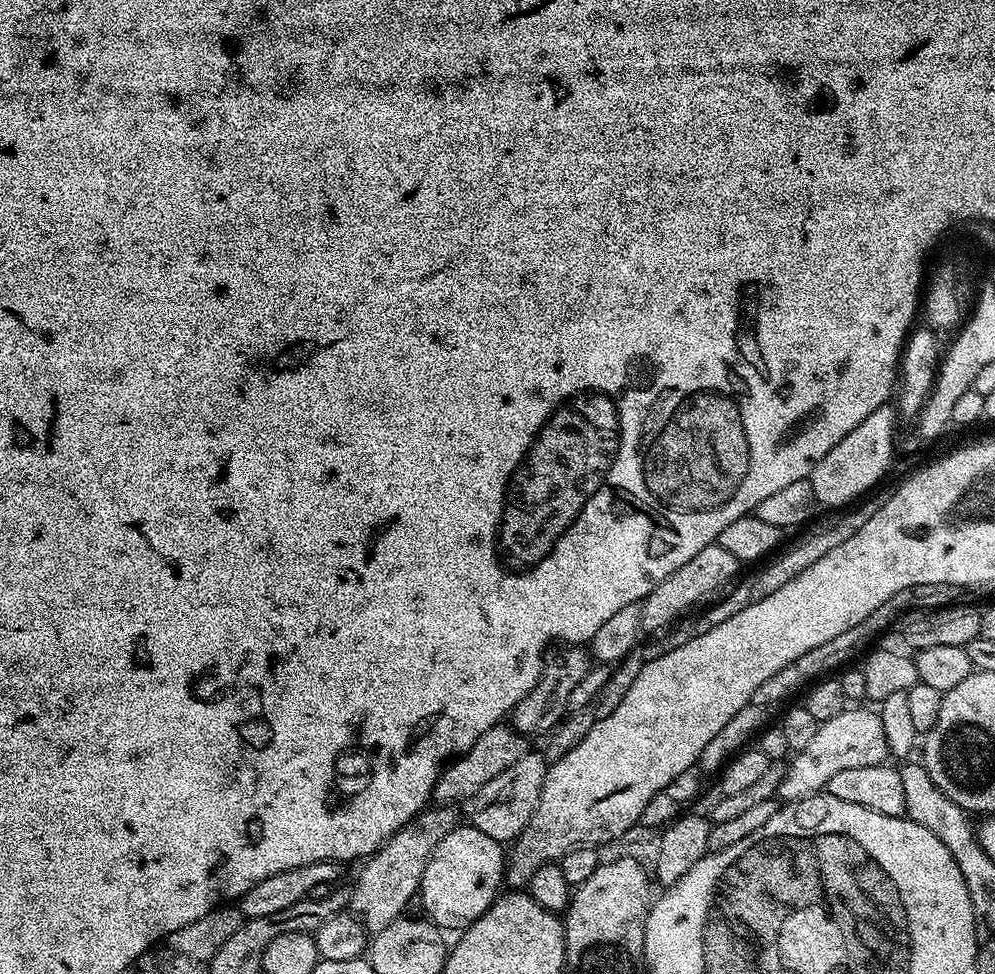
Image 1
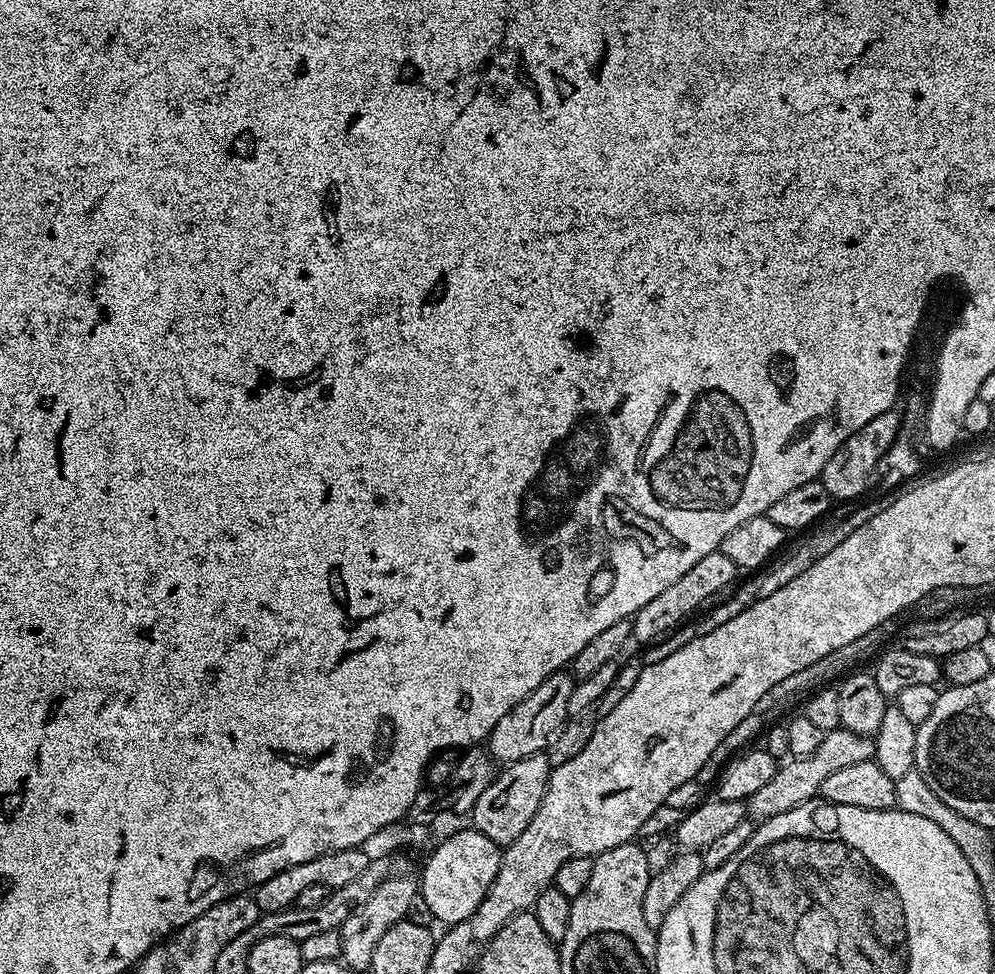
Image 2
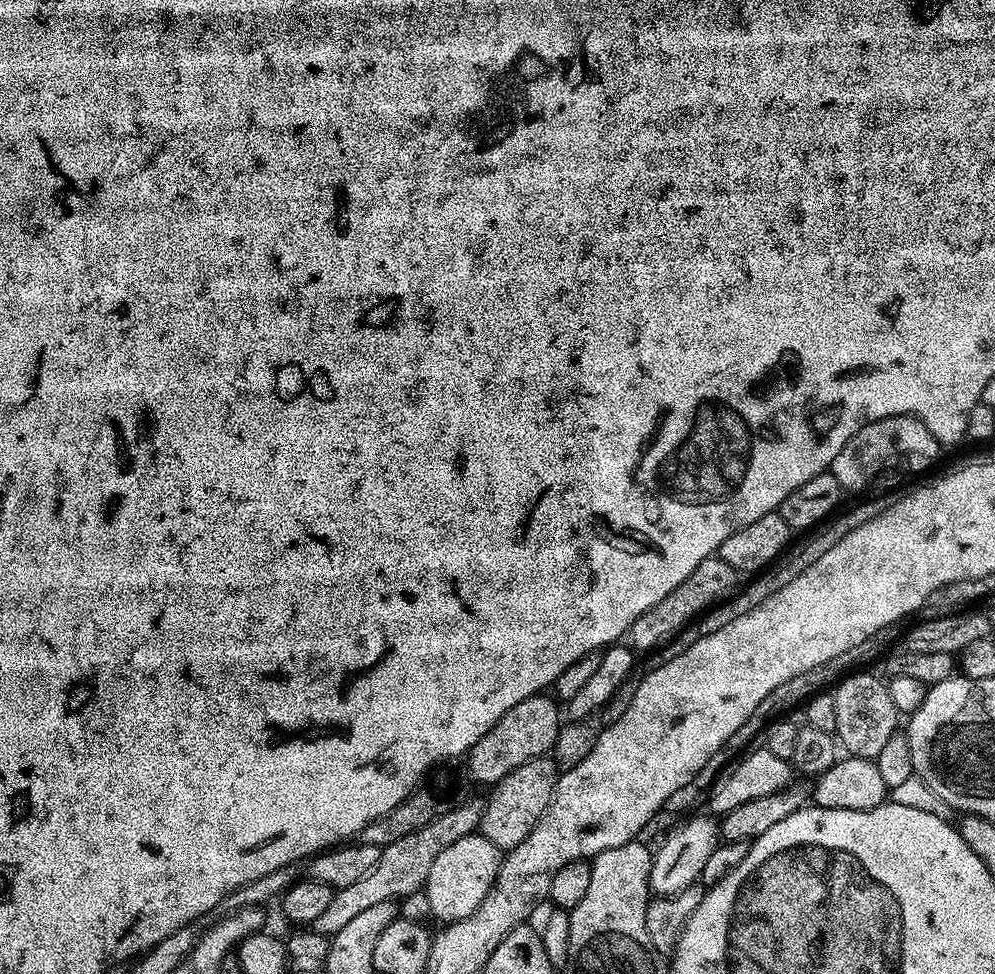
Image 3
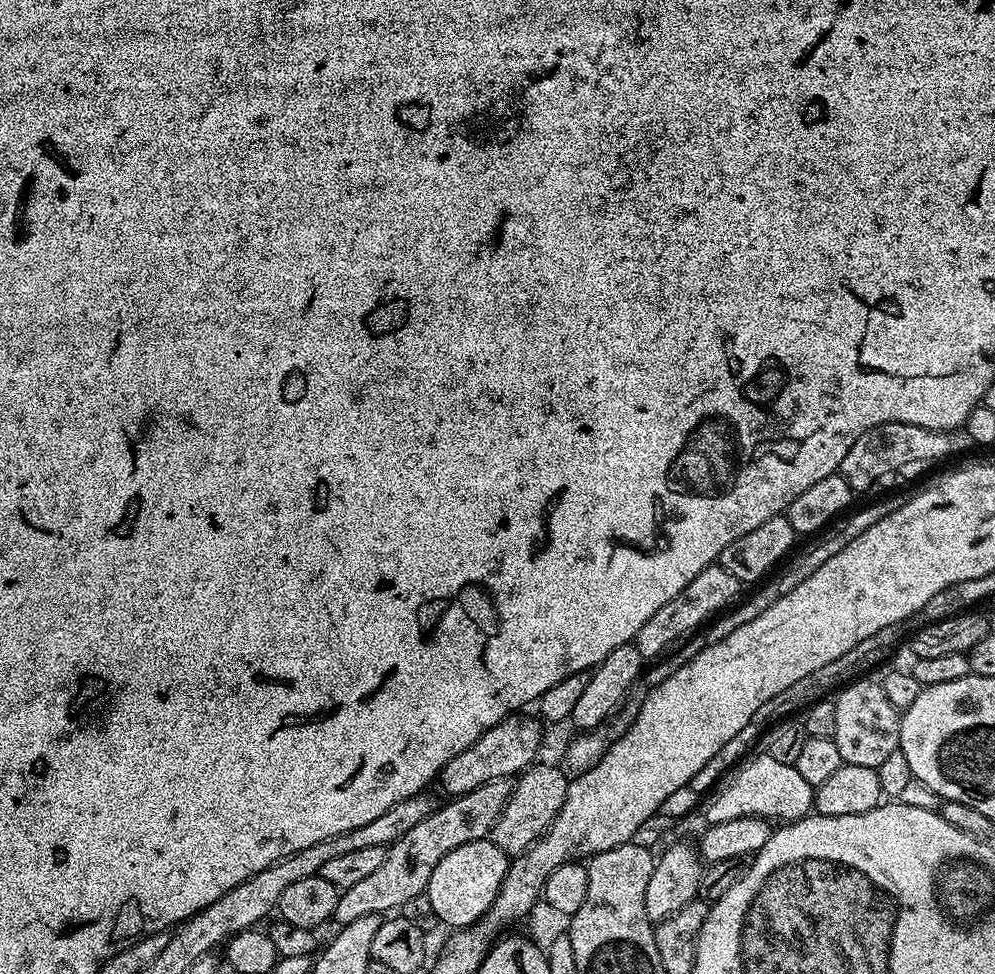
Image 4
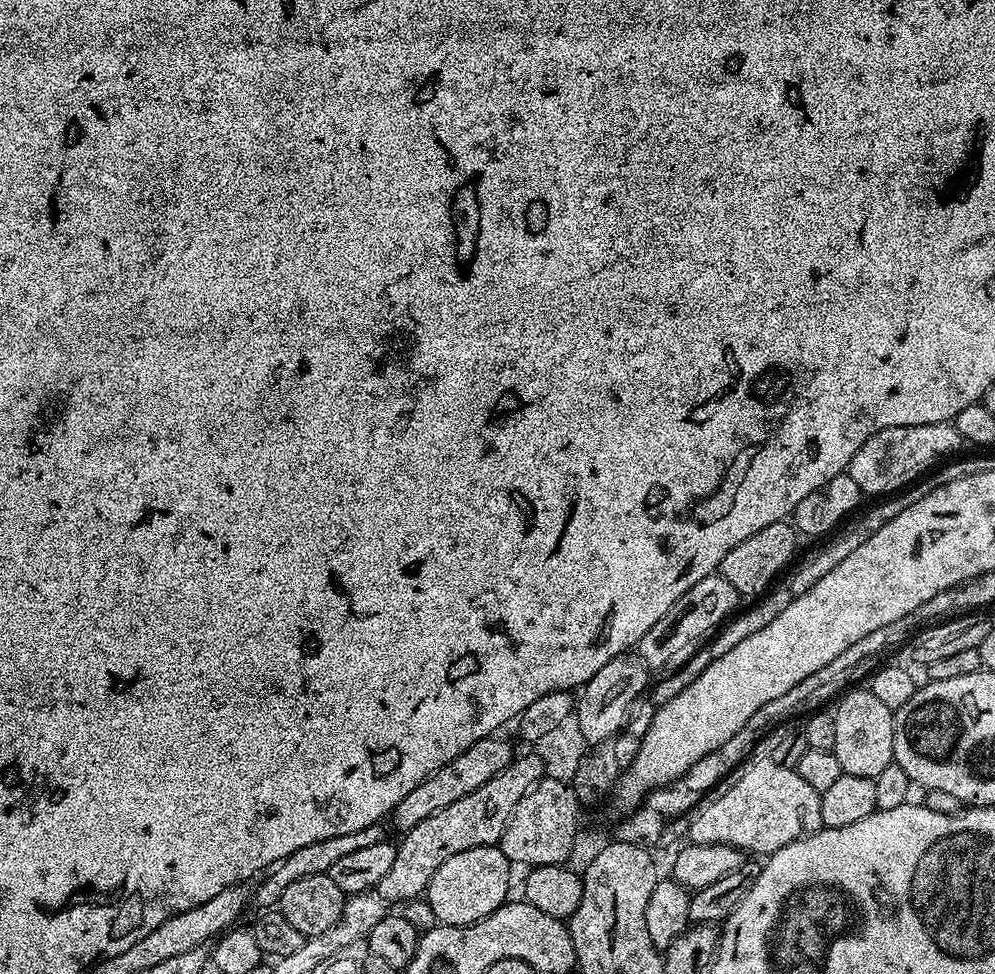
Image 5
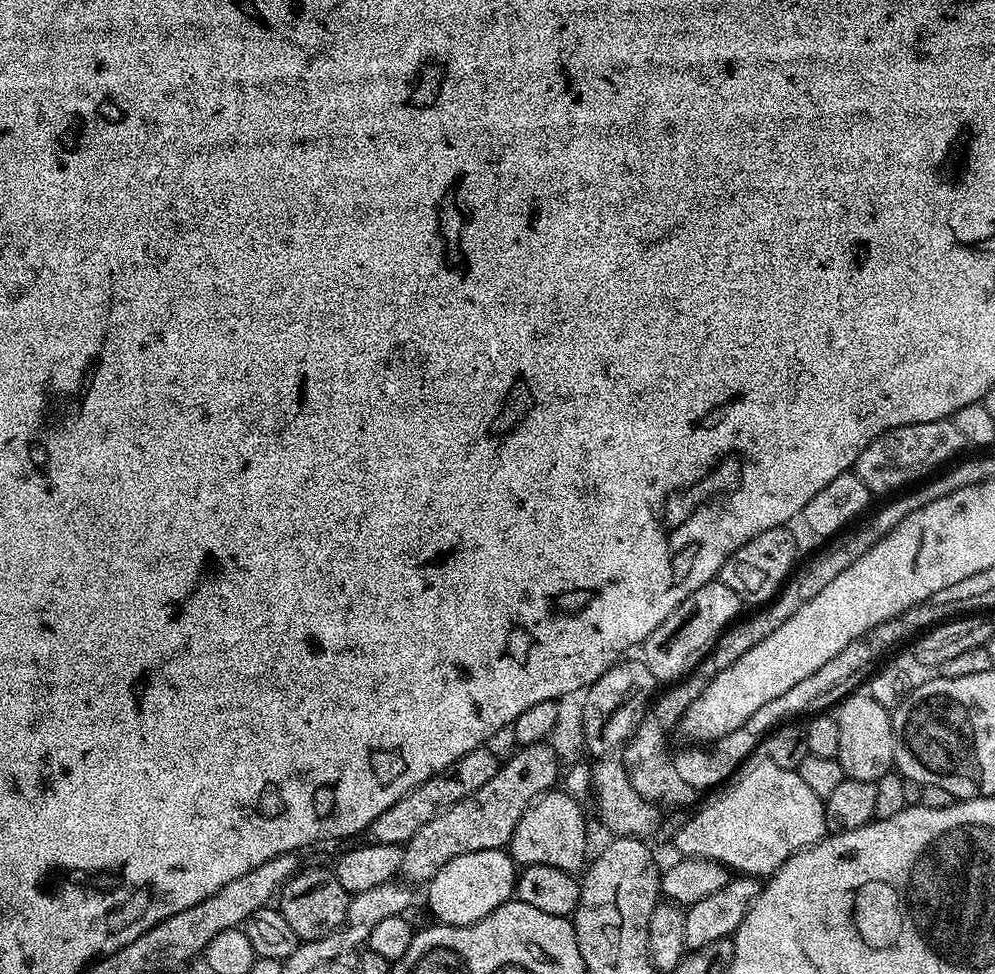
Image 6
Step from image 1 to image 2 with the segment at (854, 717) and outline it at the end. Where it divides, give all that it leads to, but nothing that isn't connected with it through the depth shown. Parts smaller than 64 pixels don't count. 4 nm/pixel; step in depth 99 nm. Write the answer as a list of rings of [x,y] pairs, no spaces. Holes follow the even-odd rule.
[[[843,726],[833,732],[825,732],[818,750],[814,750],[812,756],[801,760],[792,758],[777,767],[774,778],[770,778],[766,786],[758,789],[758,794],[754,794],[747,800],[747,815],[756,822],[778,818],[778,814],[786,814],[786,810],[794,810],[794,806],[802,806],[817,799],[820,796],[822,782],[826,782],[830,774],[842,770],[842,766],[854,766],[854,762],[866,762],[873,759],[873,756],[874,744],[869,737],[852,733]]]

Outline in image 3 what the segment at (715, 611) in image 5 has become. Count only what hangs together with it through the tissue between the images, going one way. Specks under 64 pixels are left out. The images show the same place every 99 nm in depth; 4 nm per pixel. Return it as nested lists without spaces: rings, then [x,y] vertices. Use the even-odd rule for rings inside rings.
[[[720,555],[706,558],[698,566],[698,570],[694,570],[694,574],[690,574],[690,578],[686,578],[686,582],[682,582],[682,586],[670,590],[670,594],[666,594],[666,598],[662,598],[662,602],[650,606],[650,610],[646,610],[646,614],[637,618],[634,626],[630,626],[626,637],[627,643],[637,653],[648,652],[651,648],[666,643],[671,636],[678,635],[692,619],[691,624],[701,614],[708,612],[717,602],[731,597],[738,588],[736,580],[738,580],[738,574],[734,570],[734,566],[726,566],[726,562],[722,562]]]

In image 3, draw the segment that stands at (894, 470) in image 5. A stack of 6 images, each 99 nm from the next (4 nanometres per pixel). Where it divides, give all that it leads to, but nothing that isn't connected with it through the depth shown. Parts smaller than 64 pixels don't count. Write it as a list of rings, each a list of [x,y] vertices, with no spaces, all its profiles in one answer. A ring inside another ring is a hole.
[[[911,414],[891,416],[859,428],[846,446],[838,450],[838,458],[834,458],[830,471],[845,493],[860,492],[895,456],[908,456],[912,464],[932,464],[939,458],[940,452],[942,446],[919,418]]]

